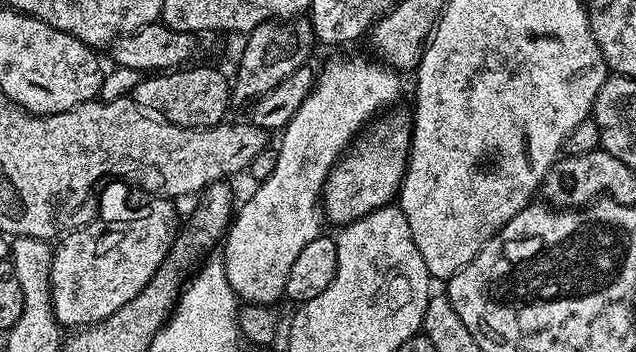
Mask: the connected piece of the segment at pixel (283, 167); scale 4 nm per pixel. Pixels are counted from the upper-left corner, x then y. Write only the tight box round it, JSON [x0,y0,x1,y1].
[222,55,401,305]

